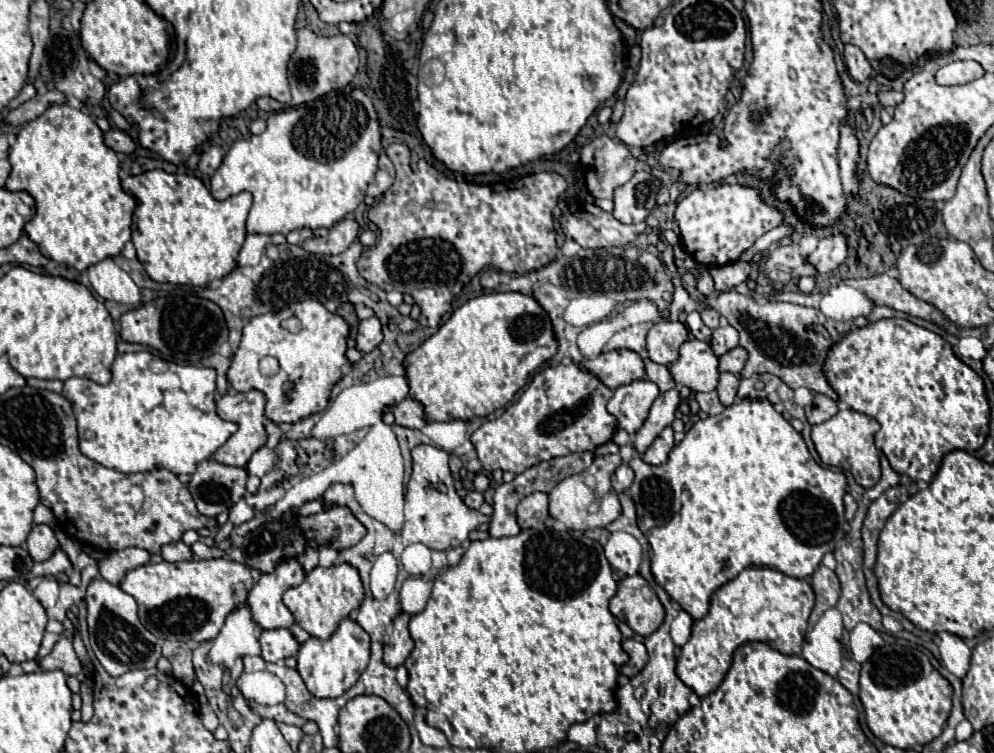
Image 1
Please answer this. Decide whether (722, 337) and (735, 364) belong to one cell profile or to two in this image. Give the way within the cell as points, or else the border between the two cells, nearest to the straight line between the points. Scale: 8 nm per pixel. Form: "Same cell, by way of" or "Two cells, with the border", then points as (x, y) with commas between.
Two cells, with the border (720, 357), (723, 356), (723, 354), (729, 352), (729, 350), (732, 350), (733, 348), (736, 348), (738, 345), (740, 345)

